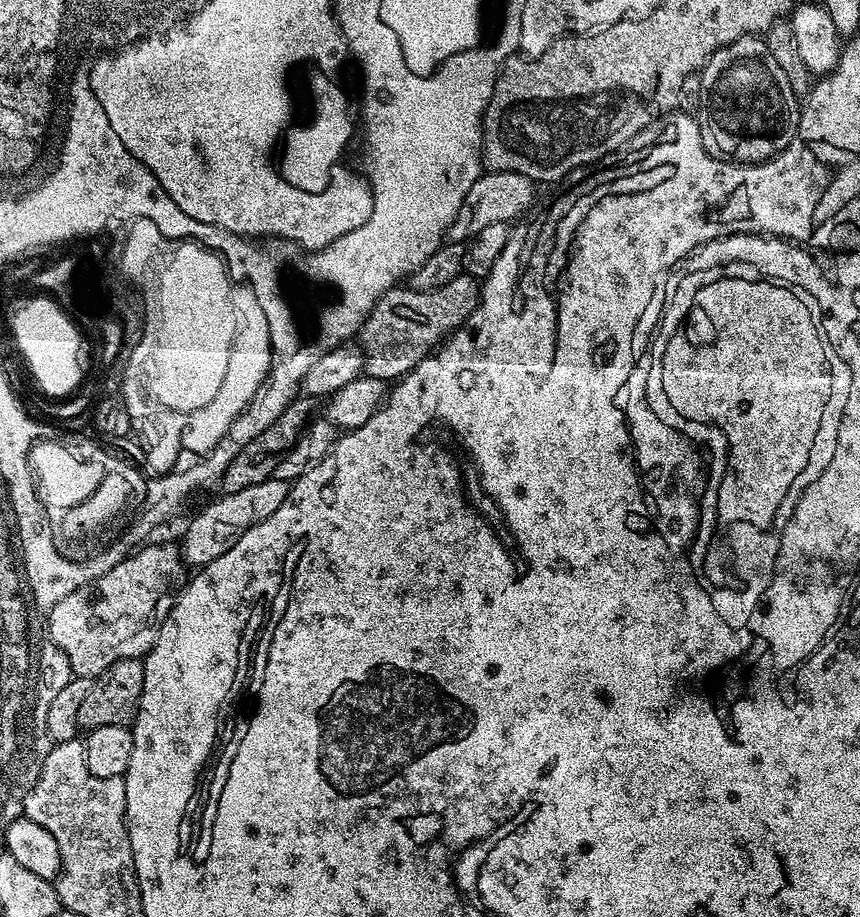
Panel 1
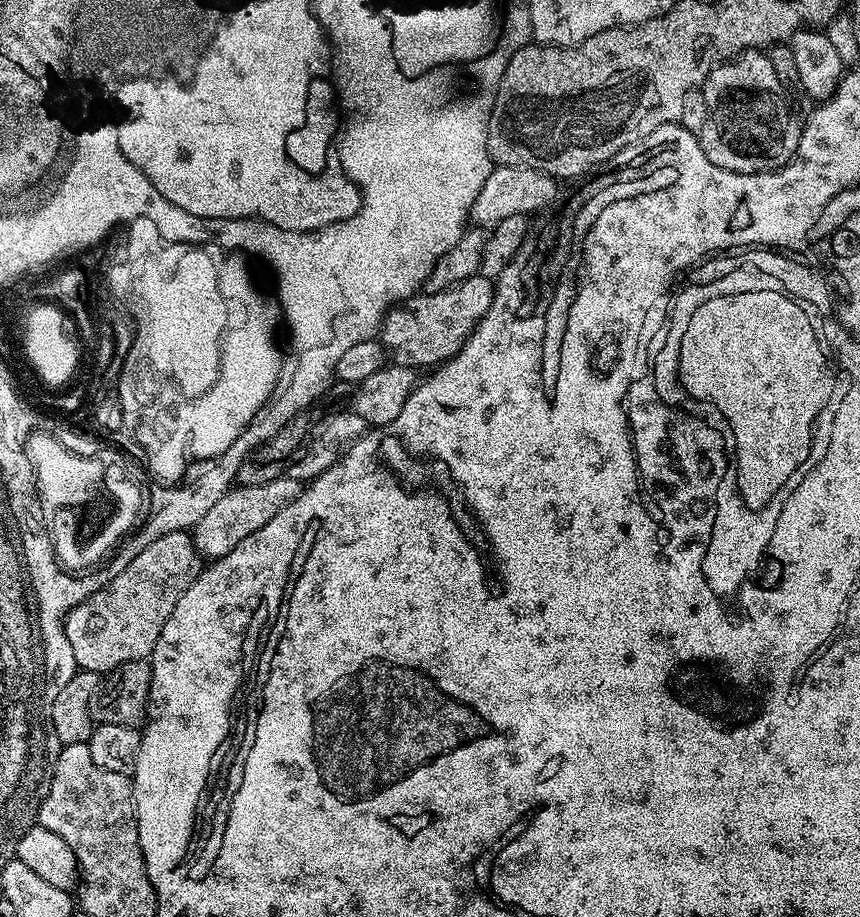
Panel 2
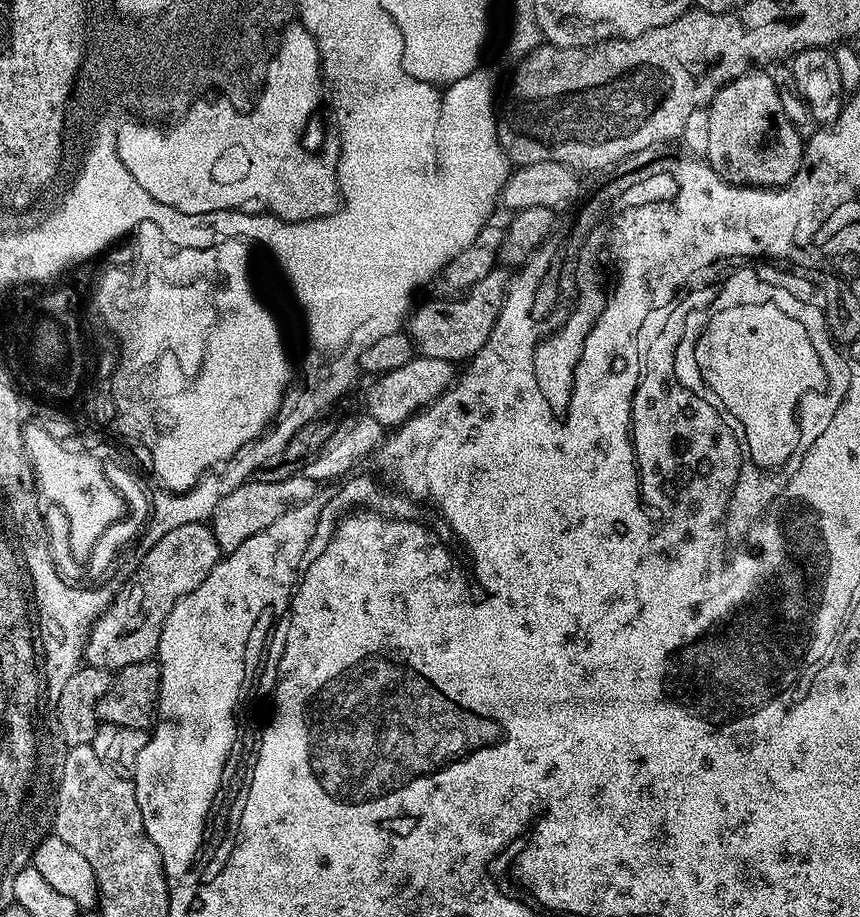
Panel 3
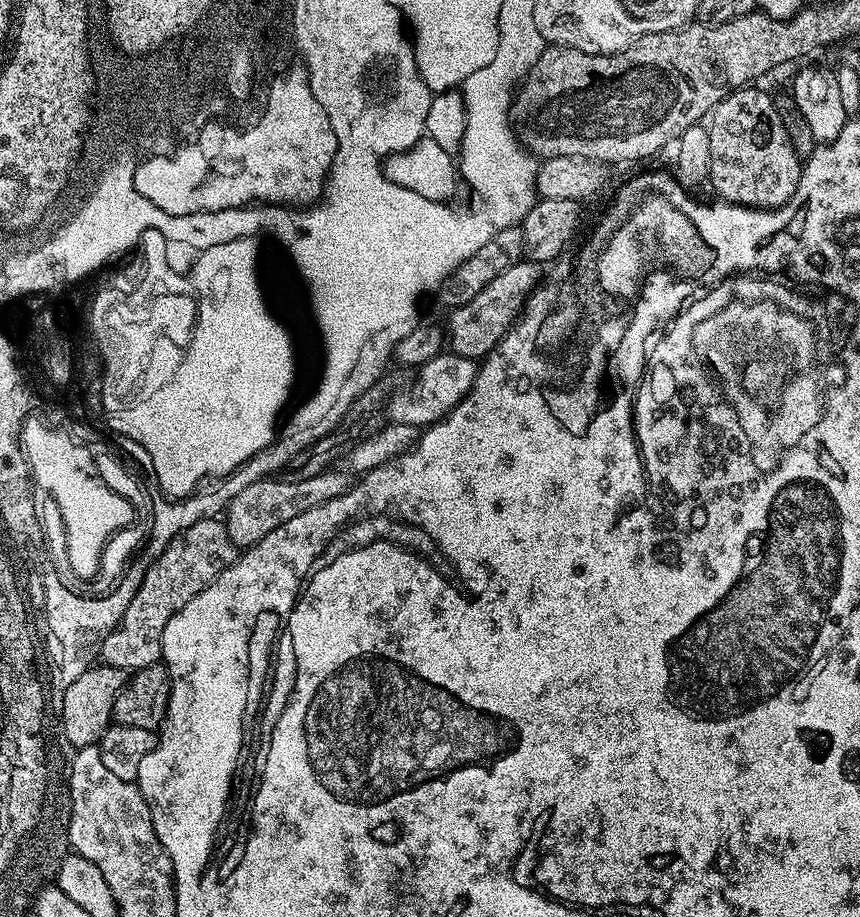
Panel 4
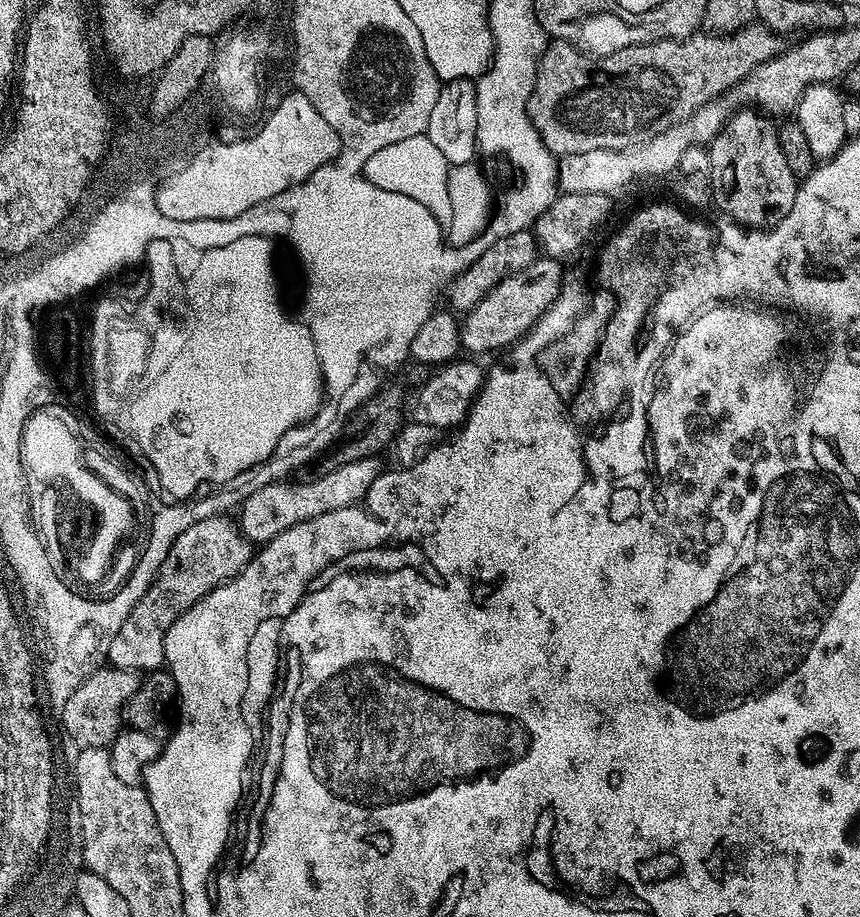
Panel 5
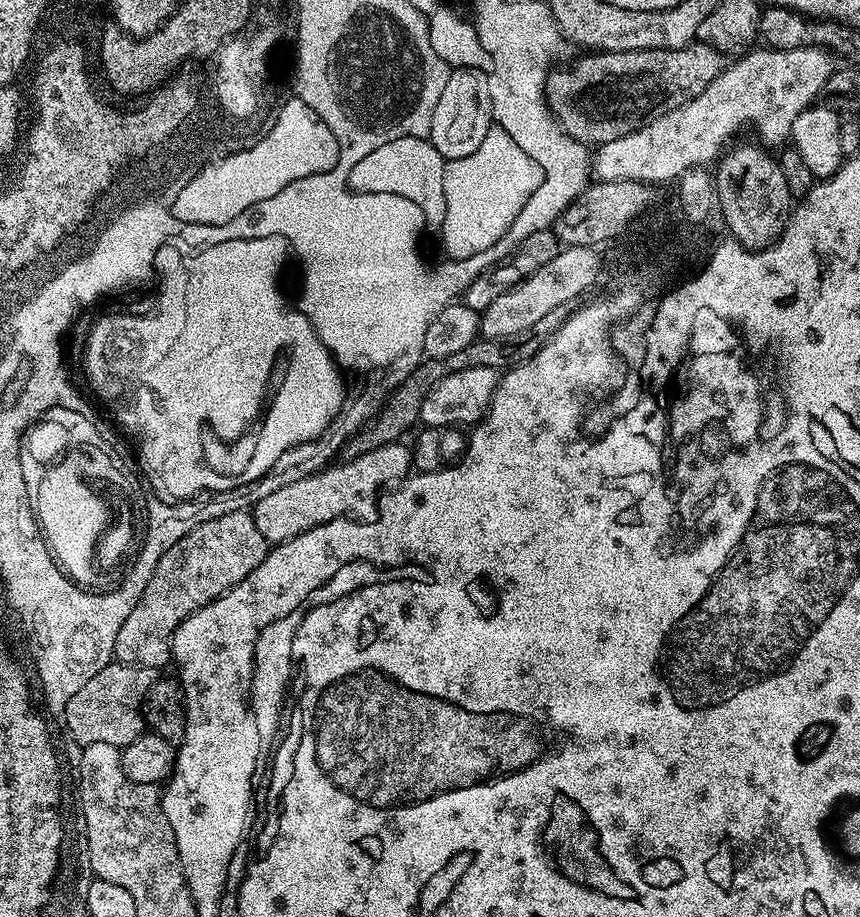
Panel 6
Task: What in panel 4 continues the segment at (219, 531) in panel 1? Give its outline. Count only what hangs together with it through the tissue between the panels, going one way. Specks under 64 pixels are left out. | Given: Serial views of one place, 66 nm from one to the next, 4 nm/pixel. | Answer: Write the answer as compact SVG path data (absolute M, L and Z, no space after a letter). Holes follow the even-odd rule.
M329 470L320 476L306 478L305 480L290 480L287 478L267 478L258 480L247 486L232 500L226 509L226 523L230 538L237 549L243 550L254 546L270 530L278 530L282 522L290 522L298 514L306 514L306 510L314 510L314 506L322 504L322 498L333 500L338 498L334 486L340 484L345 473L340 470Z

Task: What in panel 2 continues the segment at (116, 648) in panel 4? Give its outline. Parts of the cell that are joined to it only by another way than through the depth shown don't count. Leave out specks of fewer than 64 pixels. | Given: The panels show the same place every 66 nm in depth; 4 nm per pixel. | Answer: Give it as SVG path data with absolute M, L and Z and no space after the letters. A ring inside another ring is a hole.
M187 531L163 534L162 538L155 539L104 588L74 606L64 617L64 633L70 642L70 650L74 650L77 669L107 674L126 662L148 660L162 634L162 626L166 626L166 618L174 614L178 598L190 590L200 571L202 557L196 549L195 539Z

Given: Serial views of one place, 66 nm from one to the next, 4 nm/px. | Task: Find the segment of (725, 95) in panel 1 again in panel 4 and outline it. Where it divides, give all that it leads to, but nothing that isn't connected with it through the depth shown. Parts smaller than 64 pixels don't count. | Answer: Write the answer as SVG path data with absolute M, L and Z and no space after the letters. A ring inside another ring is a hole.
M745 86L730 93L718 107L712 109L706 124L710 138L708 180L721 201L740 204L743 208L781 208L798 190L802 158L794 146L790 146L775 99L756 87L760 86Z

